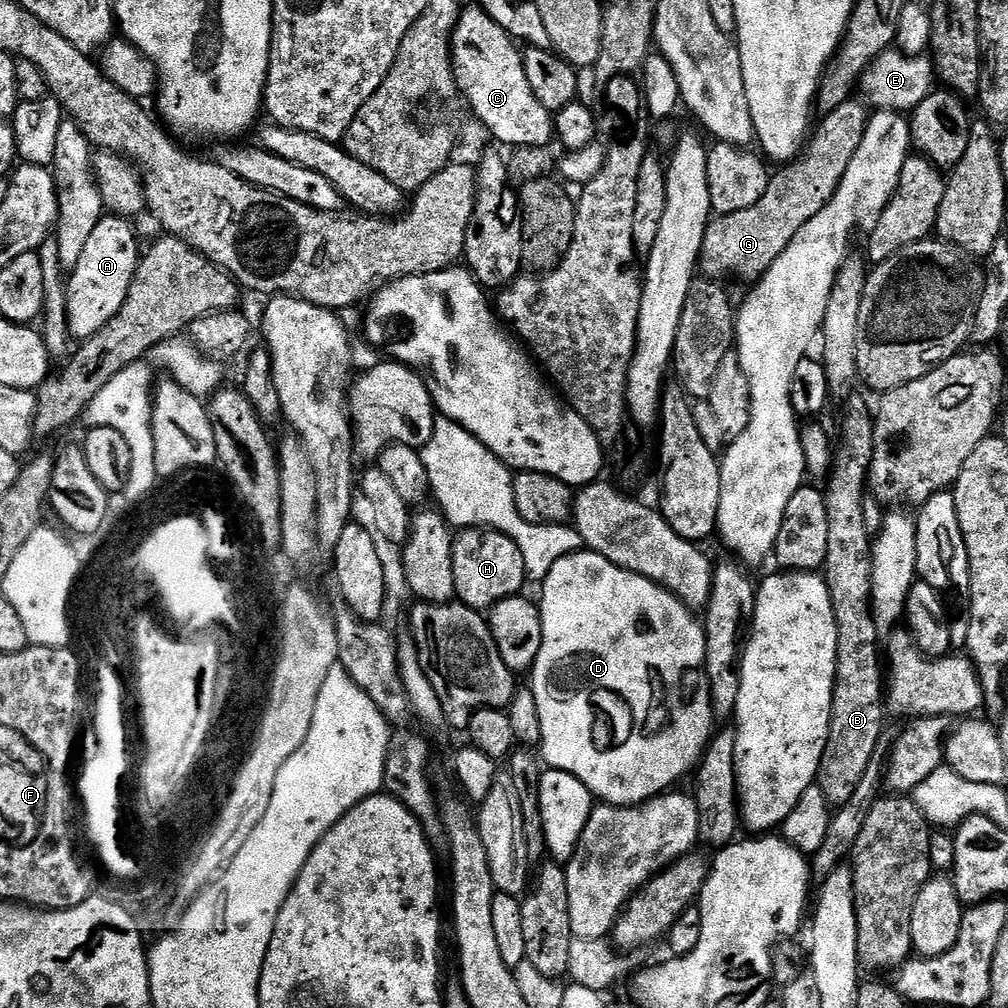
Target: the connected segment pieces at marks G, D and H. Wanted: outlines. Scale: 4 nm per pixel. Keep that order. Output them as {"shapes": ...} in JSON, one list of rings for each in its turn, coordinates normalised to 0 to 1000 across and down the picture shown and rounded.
{"shapes":[[[[843,97],[827,109],[816,112],[817,120],[814,123],[813,120],[809,124],[808,134],[801,140],[796,154],[777,164],[773,168],[774,172],[771,175],[769,172],[763,178],[760,192],[756,192],[756,196],[748,200],[748,204],[740,208],[732,208],[728,212],[711,213],[703,218],[702,227],[698,233],[698,243],[694,249],[694,262],[697,269],[698,266],[702,269],[699,271],[703,275],[714,276],[717,270],[727,270],[728,273],[735,274],[738,278],[753,279],[758,269],[774,255],[776,248],[784,244],[788,232],[792,232],[792,228],[796,228],[796,224],[800,224],[800,220],[808,216],[808,212],[812,212],[821,203],[827,188],[831,188],[831,181],[835,181],[835,173],[839,173],[839,165],[843,165],[843,157],[847,157],[847,149],[855,145],[855,137],[859,133],[863,111],[858,100],[853,99]]],[[[586,546],[566,548],[564,552],[554,554],[554,558],[550,558],[550,562],[546,562],[544,571],[538,577],[538,583],[540,583],[540,588],[538,588],[537,591],[534,591],[534,602],[536,604],[536,612],[538,613],[538,645],[534,645],[534,653],[528,658],[528,662],[526,664],[526,672],[528,671],[526,684],[529,687],[530,692],[533,694],[534,710],[537,712],[537,734],[534,739],[534,746],[538,751],[539,757],[543,759],[545,763],[563,765],[569,770],[569,772],[575,773],[576,776],[584,782],[588,791],[590,791],[592,795],[600,798],[630,800],[632,798],[638,798],[639,795],[645,794],[649,790],[662,787],[668,780],[674,779],[671,777],[673,777],[683,765],[684,769],[684,767],[686,767],[688,763],[693,759],[698,749],[698,744],[702,741],[702,736],[708,729],[708,721],[706,722],[706,714],[708,715],[706,682],[702,676],[702,668],[698,664],[698,654],[700,653],[700,629],[698,627],[697,618],[695,618],[693,614],[690,616],[691,608],[688,606],[688,604],[684,603],[683,600],[679,599],[671,588],[659,583],[658,580],[652,579],[650,576],[641,571],[635,571],[632,567],[621,565],[617,562],[613,562],[609,558],[605,558],[597,550],[593,550],[592,548]]],[[[462,524],[451,529],[449,565],[451,594],[473,605],[486,605],[495,595],[513,590],[524,569],[518,546],[514,546],[506,533],[489,524]]]]}

